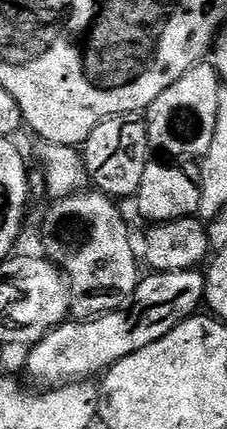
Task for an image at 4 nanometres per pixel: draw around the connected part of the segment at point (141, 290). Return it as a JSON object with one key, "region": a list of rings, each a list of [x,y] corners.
{"region":[[[200,269],[183,272],[149,272],[138,281],[137,290],[120,310],[113,310],[101,318],[87,322],[66,320],[54,328],[40,342],[33,343],[28,351],[25,370],[41,388],[56,388],[71,382],[92,379],[115,365],[123,356],[155,344],[180,322],[194,317],[205,301],[205,275]]]}

